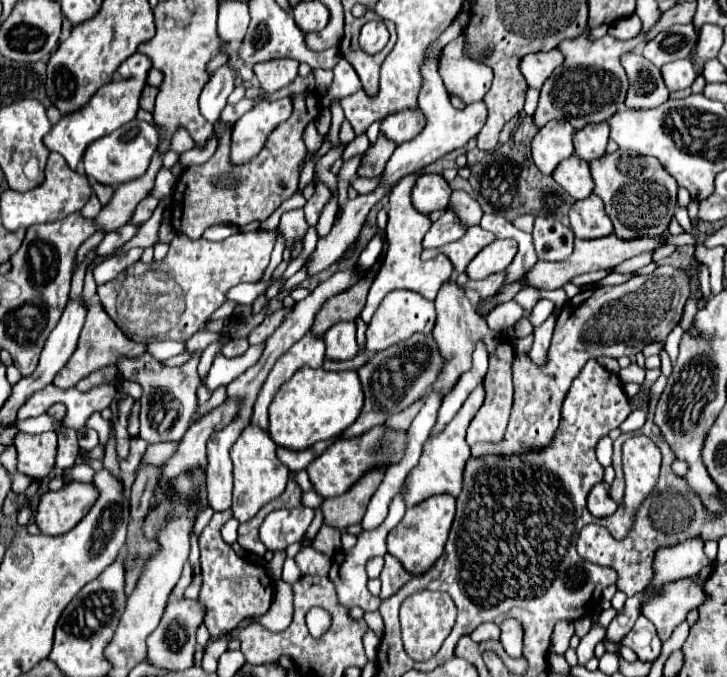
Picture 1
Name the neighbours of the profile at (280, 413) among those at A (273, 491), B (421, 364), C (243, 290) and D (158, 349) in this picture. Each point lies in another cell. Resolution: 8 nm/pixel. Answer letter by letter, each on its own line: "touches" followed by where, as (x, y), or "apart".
A: touches (270, 438)
B: touches (362, 404)
C: apart
D: apart

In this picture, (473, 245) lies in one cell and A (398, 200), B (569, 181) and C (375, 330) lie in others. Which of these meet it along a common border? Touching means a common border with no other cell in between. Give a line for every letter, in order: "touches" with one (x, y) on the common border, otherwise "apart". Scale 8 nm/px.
A: touches (449, 260)
B: apart
C: apart

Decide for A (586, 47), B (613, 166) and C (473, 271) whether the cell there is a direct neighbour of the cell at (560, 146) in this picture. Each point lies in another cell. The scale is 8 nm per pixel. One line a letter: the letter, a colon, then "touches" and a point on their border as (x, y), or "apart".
A: touches (559, 119)
B: apart
C: apart

